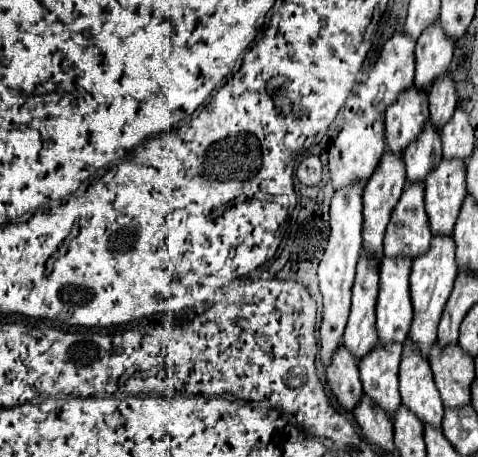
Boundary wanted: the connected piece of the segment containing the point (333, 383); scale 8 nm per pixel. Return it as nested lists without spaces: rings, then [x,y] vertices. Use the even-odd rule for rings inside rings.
[[[341,346],[327,370],[327,384],[331,394],[337,398],[343,410],[353,412],[355,406],[361,402],[363,386],[359,380],[359,370],[355,358],[347,354],[347,350]]]

